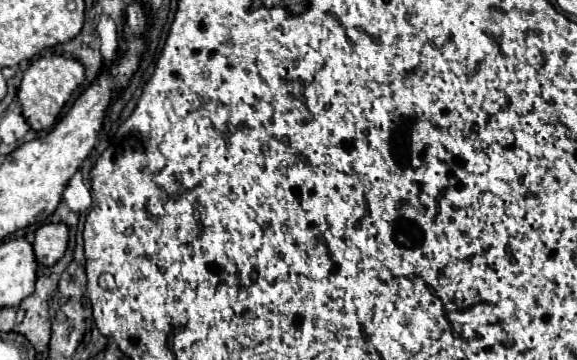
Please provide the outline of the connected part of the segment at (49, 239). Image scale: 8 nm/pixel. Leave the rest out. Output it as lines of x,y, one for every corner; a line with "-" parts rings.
43,224
43,226
39,226
35,232
35,240
33,240
35,260
41,266
51,268
65,254
67,240
69,240
69,234
67,234
65,224

